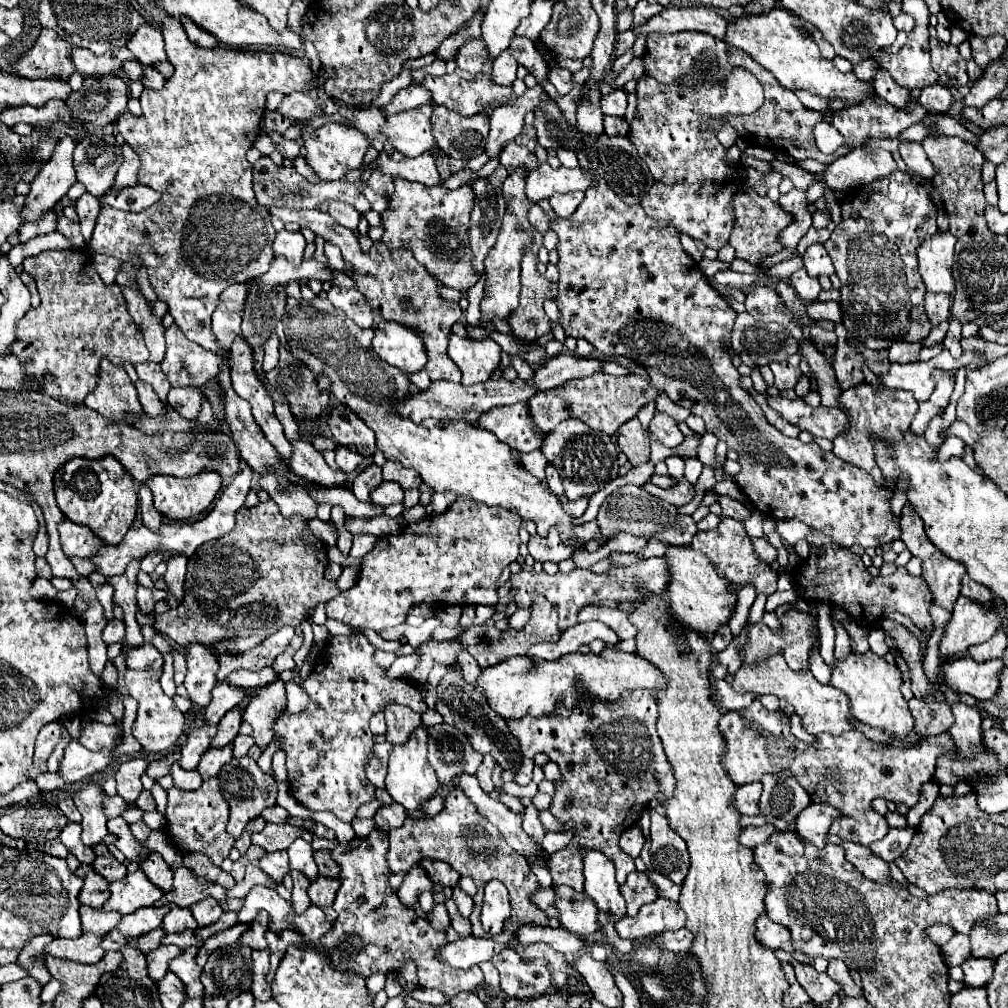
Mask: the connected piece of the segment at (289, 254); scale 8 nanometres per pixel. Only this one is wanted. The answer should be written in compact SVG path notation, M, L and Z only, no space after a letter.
M280 231L276 235L276 241L274 241L274 253L276 255L284 255L288 261L292 261L294 265L302 263L302 257L304 257L304 247L306 247L306 241L302 237L302 233L290 233L290 231Z

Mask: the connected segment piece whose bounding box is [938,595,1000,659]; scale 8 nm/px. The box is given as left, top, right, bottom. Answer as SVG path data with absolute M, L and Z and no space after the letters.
M960 595L938 645L940 657L948 659L972 645L988 641L996 633L998 625L1000 617L994 607L986 611L986 607Z

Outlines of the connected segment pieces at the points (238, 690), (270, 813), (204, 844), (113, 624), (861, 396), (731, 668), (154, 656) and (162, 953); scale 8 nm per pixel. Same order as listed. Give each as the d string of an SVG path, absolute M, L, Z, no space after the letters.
M222 681L214 687L212 691L212 703L206 707L204 711L204 717L206 717L206 723L208 725L216 725L230 709L238 707L240 703L244 703L248 699L248 689L244 687L236 687L236 685L230 685L228 681Z
M276 805L276 807L270 807L270 809L262 811L262 817L264 817L268 823L286 823L288 813L286 813L280 805Z
M218 779L204 781L196 791L182 791L172 787L168 791L168 807L166 807L166 833L170 835L170 841L186 853L202 851L204 855L210 855L212 863L220 867L220 863L228 857L230 849L234 847L234 839L230 833L226 833L228 823L228 803L224 801Z
M112 619L108 621L104 633L102 633L102 639L110 645L110 643L118 643L124 639L124 623L120 619Z
M850 387L840 395L840 403L842 403L842 409L848 413L850 431L846 435L838 435L834 439L834 449L832 449L834 455L846 463L852 463L852 465L864 469L866 473L870 473L872 479L880 487L894 491L894 483L890 483L890 479L884 479L882 471L874 463L872 445L874 445L874 439L882 439L882 441L902 439L904 431L910 427L916 411L918 411L918 403L916 403L914 395L910 395L910 391L888 389L888 387Z
M742 631L738 637L734 637L734 641L732 641L722 653L716 655L718 663L724 665L724 667L728 669L728 673L732 673L732 675L734 675L734 671L738 671L738 667L742 665L740 653L738 653L736 647L738 647L738 645L744 645L744 643L746 643L746 631Z
M144 643L140 647L132 647L128 651L128 659L126 659L126 665L134 671L144 671L144 669L152 669L152 671L162 671L162 655L160 651L150 645L150 643Z
M160 945L152 951L146 951L146 959L148 959L148 973L150 973L150 979L162 979L162 975L166 975L168 971L168 961L174 959L176 955L180 953L178 947L174 945Z

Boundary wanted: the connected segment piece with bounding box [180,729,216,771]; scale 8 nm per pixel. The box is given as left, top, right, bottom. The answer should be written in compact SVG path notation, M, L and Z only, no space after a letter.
M194 729L192 733L188 733L186 747L182 747L180 767L186 771L196 769L202 753L210 747L210 741L214 735L216 735L216 729Z

